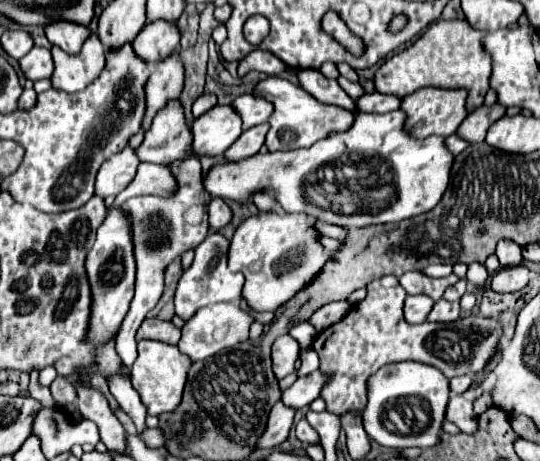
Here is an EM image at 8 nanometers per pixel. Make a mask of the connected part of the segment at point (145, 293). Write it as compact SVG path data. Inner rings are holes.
M188 160L188 164L172 164L172 172L176 180L180 180L180 188L176 196L170 196L168 200L160 200L156 196L142 196L142 198L132 198L120 204L130 214L132 220L132 234L134 234L134 248L136 248L136 294L130 304L130 310L118 330L116 338L116 352L122 358L122 362L130 368L138 356L136 352L136 330L146 318L146 314L156 306L156 302L162 296L164 290L164 268L178 256L182 256L186 250L196 248L208 234L208 202L212 196L204 190L204 174L200 168L200 160ZM190 208L200 208L202 210L202 220L200 222L190 222L188 220L188 210Z

